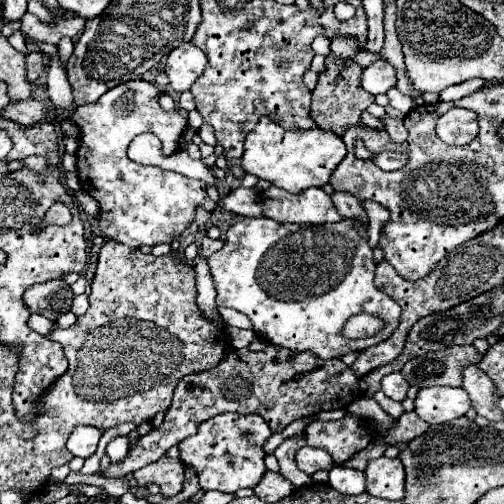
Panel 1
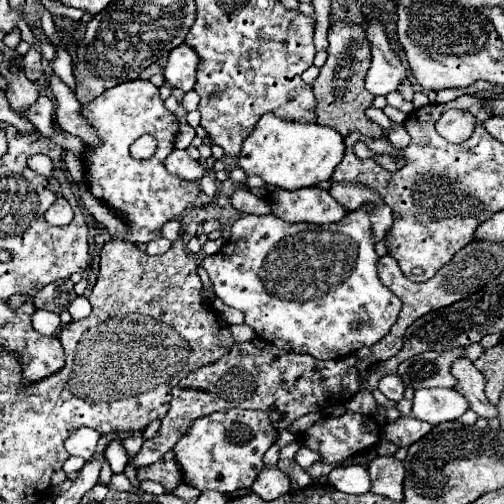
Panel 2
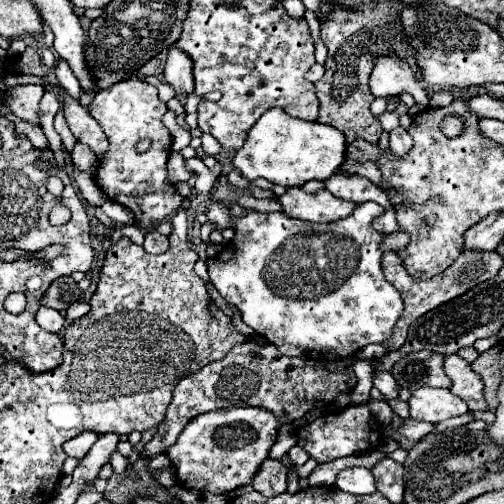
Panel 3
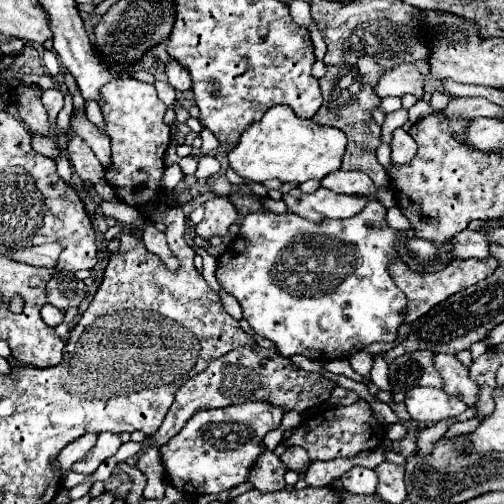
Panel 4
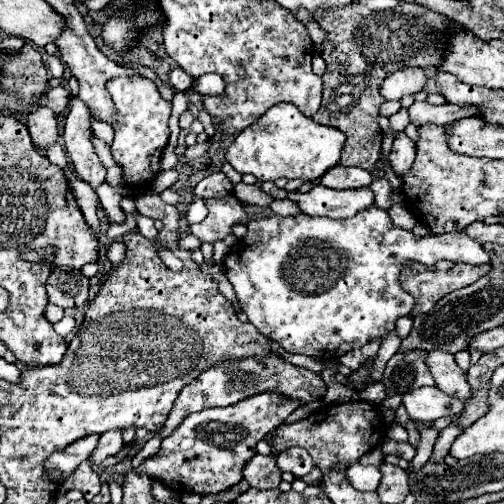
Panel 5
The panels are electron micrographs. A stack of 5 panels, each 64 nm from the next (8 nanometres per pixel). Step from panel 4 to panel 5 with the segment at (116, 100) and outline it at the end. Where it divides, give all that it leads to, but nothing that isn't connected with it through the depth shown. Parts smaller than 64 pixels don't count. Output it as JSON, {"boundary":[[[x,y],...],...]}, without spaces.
{"boundary":[[[144,76],[134,78],[114,78],[106,84],[112,102],[116,106],[116,122],[114,128],[114,142],[112,142],[112,156],[116,164],[122,168],[122,182],[134,190],[130,196],[138,198],[146,190],[150,190],[152,180],[160,172],[160,156],[164,146],[168,144],[168,118],[172,104],[166,102],[152,80]]]}

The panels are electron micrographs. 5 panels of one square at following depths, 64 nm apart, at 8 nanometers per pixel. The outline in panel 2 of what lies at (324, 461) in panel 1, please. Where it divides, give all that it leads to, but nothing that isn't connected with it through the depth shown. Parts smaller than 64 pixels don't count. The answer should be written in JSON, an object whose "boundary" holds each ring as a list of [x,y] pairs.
{"boundary":[[[300,448],[298,452],[296,452],[296,462],[302,466],[302,468],[310,468],[312,464],[316,464],[316,462],[320,462],[322,460],[322,456],[318,454],[318,452],[314,452],[314,450],[310,450],[310,448]]]}

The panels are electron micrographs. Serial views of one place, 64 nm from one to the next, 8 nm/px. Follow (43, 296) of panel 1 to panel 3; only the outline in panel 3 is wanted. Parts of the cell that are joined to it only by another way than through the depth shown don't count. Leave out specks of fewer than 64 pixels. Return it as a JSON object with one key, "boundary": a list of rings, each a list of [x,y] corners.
{"boundary":[[[66,276],[66,278],[60,278],[60,280],[54,280],[50,284],[50,288],[44,292],[42,296],[42,306],[48,306],[48,308],[54,308],[58,312],[64,312],[70,304],[78,302],[80,300],[80,290],[78,290],[78,284]]]}

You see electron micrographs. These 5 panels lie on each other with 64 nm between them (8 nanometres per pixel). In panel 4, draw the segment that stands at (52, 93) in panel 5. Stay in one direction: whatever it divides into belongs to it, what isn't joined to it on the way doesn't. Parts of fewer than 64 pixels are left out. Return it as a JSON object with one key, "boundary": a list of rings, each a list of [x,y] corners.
{"boundary":[[[52,88],[52,90],[44,90],[44,94],[42,94],[42,104],[44,104],[44,108],[48,110],[48,122],[54,124],[56,114],[62,110],[64,94],[62,94],[60,90],[56,90],[56,88]]]}

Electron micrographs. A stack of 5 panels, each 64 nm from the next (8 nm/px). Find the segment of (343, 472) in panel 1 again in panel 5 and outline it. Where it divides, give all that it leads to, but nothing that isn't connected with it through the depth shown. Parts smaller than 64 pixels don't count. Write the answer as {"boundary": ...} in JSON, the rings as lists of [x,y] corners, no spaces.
{"boundary":[[[352,464],[346,470],[346,480],[350,482],[352,488],[360,492],[370,492],[376,490],[380,484],[380,468],[378,466],[362,466],[362,464]]]}

